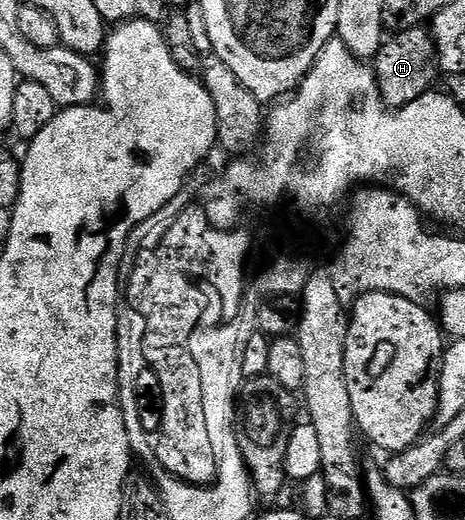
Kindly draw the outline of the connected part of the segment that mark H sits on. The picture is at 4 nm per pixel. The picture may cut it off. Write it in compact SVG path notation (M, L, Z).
M414 26L392 33L375 55L373 69L384 106L398 108L425 96L436 85L435 77L441 74L432 31L423 26Z

